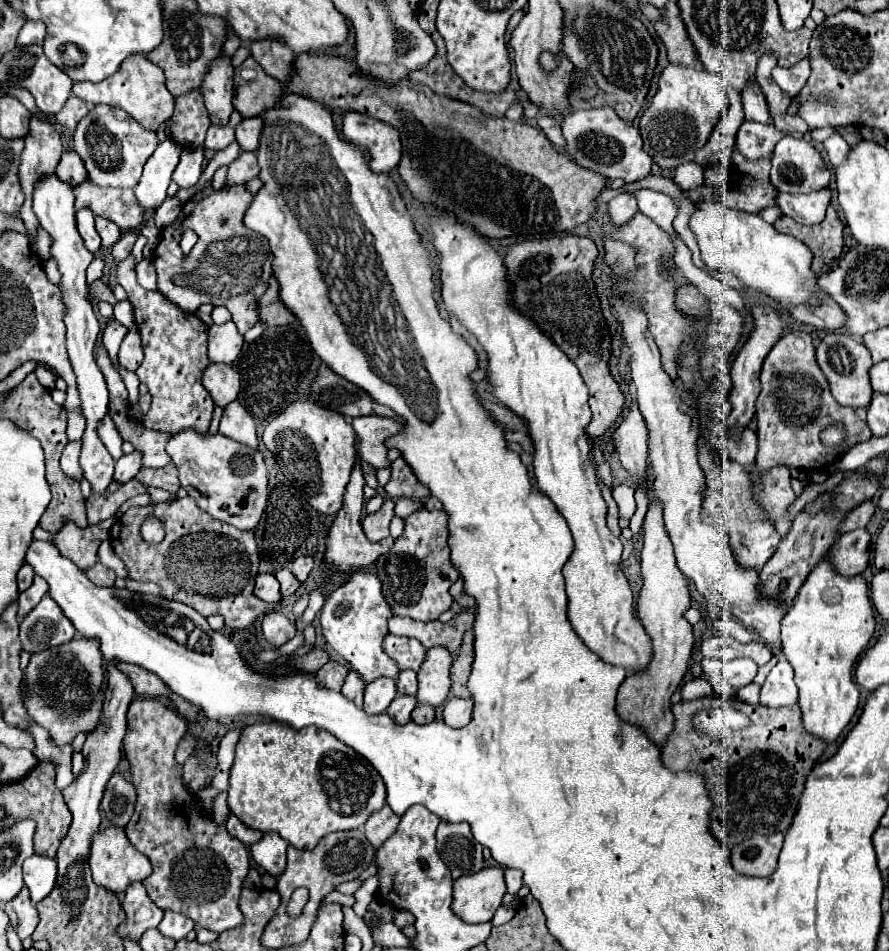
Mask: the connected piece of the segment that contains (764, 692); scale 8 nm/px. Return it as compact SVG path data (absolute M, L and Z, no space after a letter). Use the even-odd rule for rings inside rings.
M779 655L779 663L771 669L767 681L761 687L761 705L765 707L785 707L797 705L799 689L793 679L793 669L783 655Z

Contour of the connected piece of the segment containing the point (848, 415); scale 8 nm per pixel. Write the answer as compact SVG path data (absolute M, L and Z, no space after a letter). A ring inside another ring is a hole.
M791 331L783 335L765 357L761 371L761 393L757 397L757 469L763 471L783 463L805 471L829 467L837 457L841 457L843 449L829 449L821 445L819 431L833 421L841 421L847 427L849 445L871 437L871 429L857 417L855 409L843 407L833 399L825 375L815 361L813 339L805 331Z

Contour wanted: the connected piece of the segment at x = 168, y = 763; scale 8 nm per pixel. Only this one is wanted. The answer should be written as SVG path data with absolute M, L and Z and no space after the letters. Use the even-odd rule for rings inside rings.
M133 699L127 711L127 733L123 739L123 749L131 763L133 785L137 791L135 813L125 827L129 841L149 857L153 873L143 881L147 895L161 909L173 909L187 915L197 925L223 933L241 925L243 917L237 909L241 883L249 871L249 853L241 841L229 835L225 825L217 827L213 819L195 811L195 795L187 791L181 781L181 767L175 767L175 749L181 737L187 733L187 723L171 707L165 707L157 699Z

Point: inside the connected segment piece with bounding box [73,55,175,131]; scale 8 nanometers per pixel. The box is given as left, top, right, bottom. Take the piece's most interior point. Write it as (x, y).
(138, 87)

